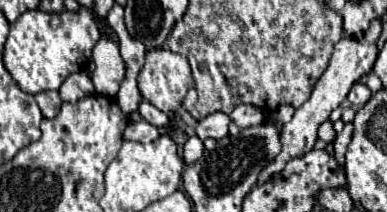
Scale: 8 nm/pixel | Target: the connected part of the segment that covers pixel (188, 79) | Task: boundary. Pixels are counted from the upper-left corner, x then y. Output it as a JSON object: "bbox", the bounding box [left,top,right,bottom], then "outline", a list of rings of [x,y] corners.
{"bbox":[138,47,194,113],"outline":[[[164,47],[146,53],[144,67],[140,69],[138,75],[138,89],[142,97],[146,97],[146,101],[150,101],[154,107],[158,107],[164,113],[174,113],[182,105],[182,99],[190,87],[194,87],[194,79],[186,57],[172,53],[170,49]]]}

